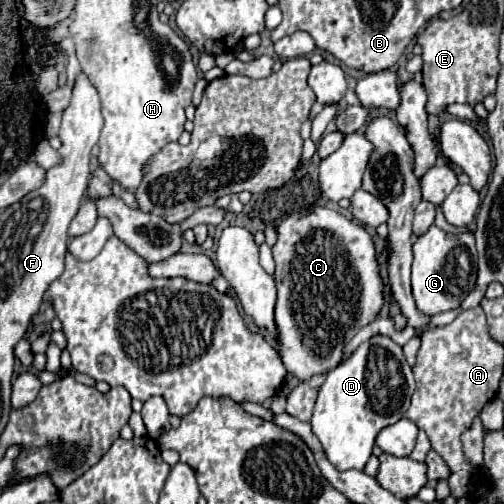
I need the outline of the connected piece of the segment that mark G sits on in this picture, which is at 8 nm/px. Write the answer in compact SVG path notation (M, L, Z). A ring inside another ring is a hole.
M435 224L429 226L425 234L421 234L413 244L413 274L411 274L411 286L413 286L413 298L417 302L417 310L425 312L429 316L447 312L451 308L457 308L461 300L473 290L475 278L477 278L477 250L475 250L475 236L473 232L461 232L455 238L449 238L441 228ZM469 252L471 270L463 272L457 254ZM461 270L461 272L455 272Z

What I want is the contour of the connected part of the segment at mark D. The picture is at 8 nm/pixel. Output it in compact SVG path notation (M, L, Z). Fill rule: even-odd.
M375 336L363 342L347 360L327 374L315 402L311 428L327 460L337 470L363 470L371 458L377 434L403 418L415 392L415 378L403 348L391 338Z

